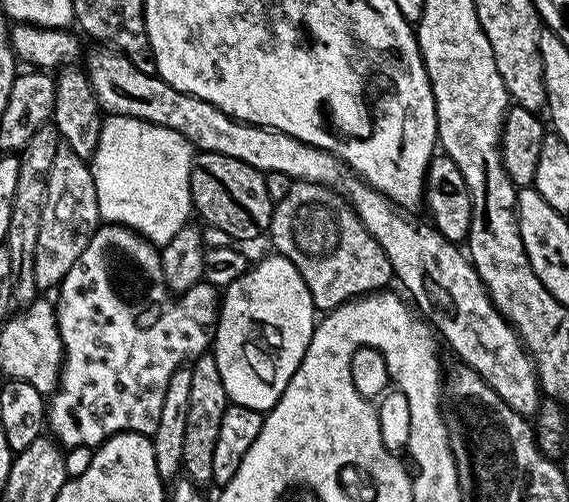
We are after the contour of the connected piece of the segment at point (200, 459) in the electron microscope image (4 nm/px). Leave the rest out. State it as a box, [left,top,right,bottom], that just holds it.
[182,355,229,486]

